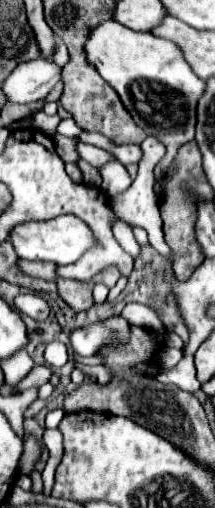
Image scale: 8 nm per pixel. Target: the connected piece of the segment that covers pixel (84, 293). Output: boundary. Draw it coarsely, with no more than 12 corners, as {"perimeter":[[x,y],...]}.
{"perimeter":[[57,276],[59,296],[75,310],[93,306],[93,284]]}

